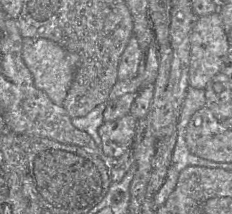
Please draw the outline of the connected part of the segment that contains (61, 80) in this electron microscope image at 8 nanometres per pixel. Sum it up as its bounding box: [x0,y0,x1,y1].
[22,38,77,106]

